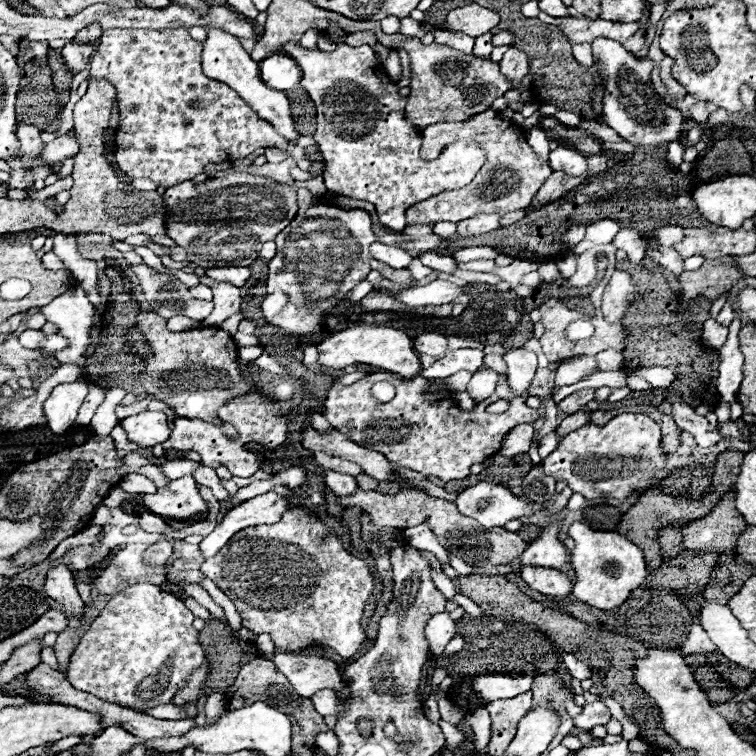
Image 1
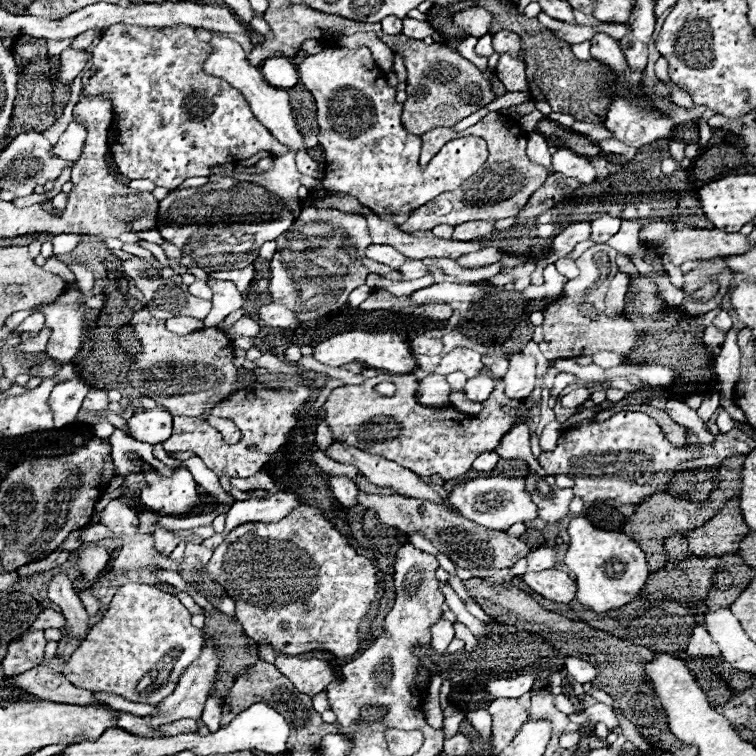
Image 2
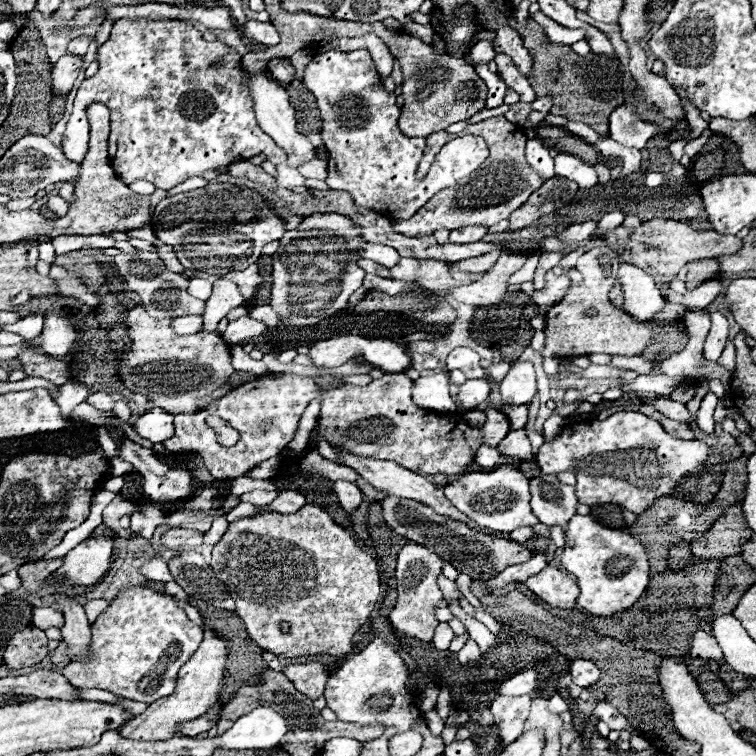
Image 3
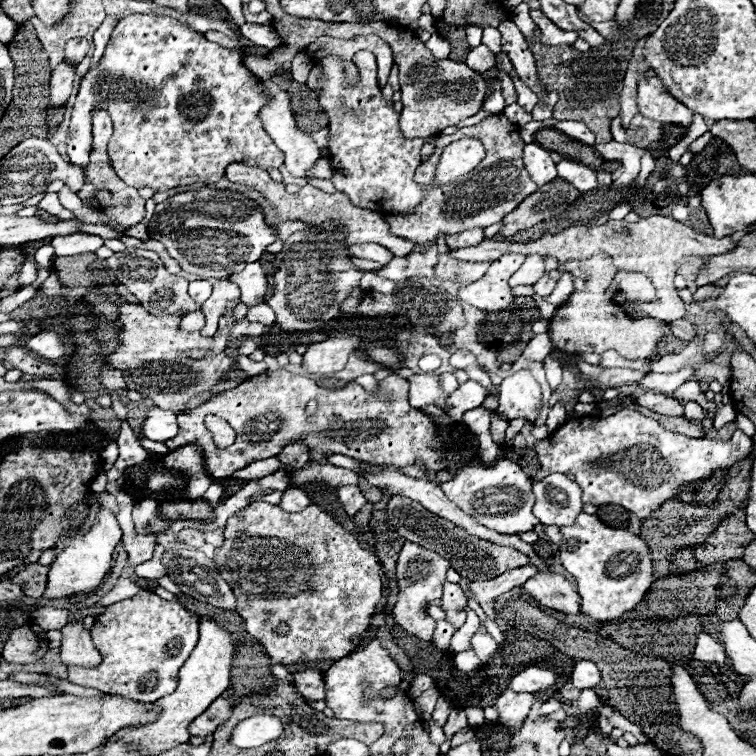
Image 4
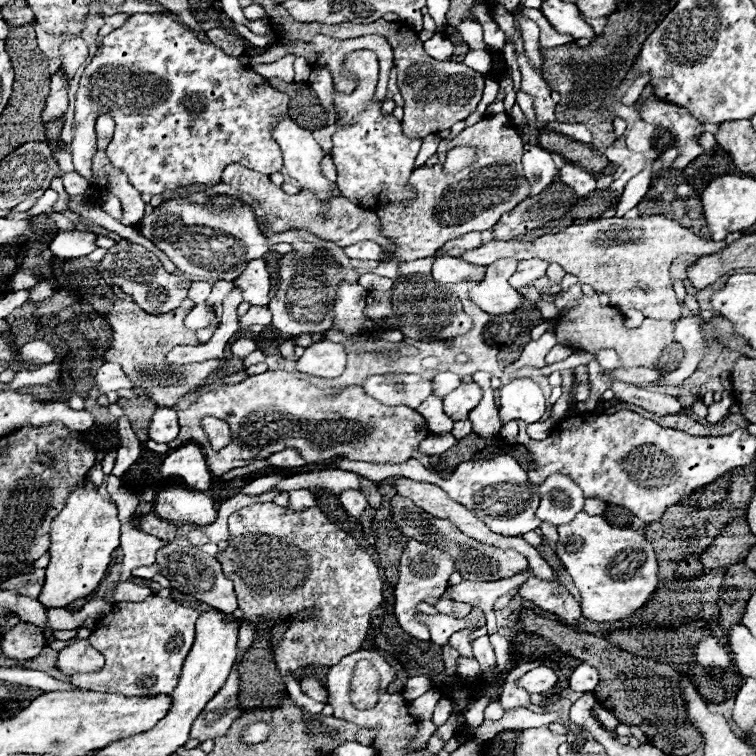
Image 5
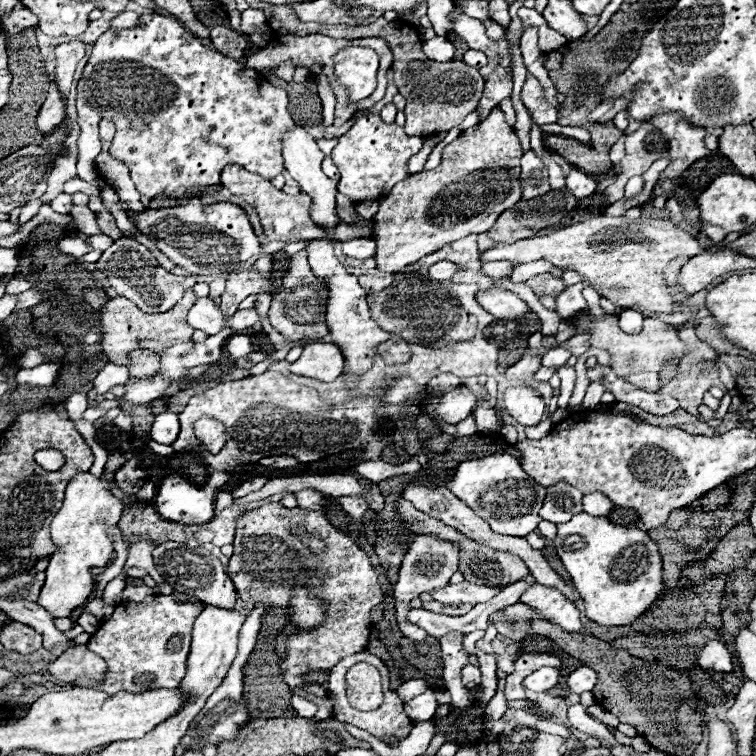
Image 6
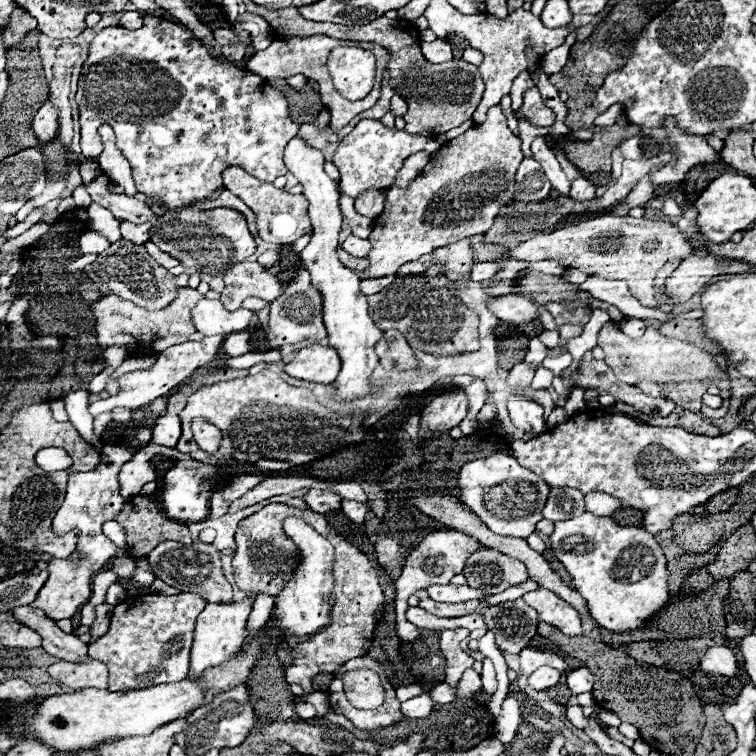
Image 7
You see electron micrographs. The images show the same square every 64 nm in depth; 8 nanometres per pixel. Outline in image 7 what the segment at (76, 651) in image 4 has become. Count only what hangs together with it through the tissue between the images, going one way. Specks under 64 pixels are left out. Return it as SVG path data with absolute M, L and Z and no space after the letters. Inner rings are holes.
M88 658L84 664L72 664L60 660L60 664L52 664L48 672L52 678L62 682L64 686L70 686L76 692L84 688L108 688L106 664L92 658Z

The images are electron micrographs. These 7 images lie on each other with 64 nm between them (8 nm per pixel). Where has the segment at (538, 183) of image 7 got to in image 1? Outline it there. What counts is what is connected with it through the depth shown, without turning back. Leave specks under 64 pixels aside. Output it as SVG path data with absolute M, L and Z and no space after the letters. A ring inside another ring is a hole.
M534 126L534 128L526 130L526 140L528 140L528 144L532 146L532 150L534 150L542 160L548 160L548 152L550 152L548 142L550 142L550 140L548 140L546 132L540 130L540 126Z

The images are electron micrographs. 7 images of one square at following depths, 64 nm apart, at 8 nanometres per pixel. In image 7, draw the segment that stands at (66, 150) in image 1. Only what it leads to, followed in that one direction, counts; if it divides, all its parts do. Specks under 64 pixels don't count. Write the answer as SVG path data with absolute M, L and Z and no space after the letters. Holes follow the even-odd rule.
M150 14L144 16L144 26L138 30L108 26L94 36L78 80L76 102L82 126L82 156L96 158L102 152L98 126L112 124L118 136L118 148L132 166L136 190L170 208L182 208L210 198L222 188L222 172L228 166L240 166L264 182L284 176L288 170L282 162L282 152L300 128L290 120L288 102L282 92L268 86L260 76L236 68L228 60L214 58L180 24Z

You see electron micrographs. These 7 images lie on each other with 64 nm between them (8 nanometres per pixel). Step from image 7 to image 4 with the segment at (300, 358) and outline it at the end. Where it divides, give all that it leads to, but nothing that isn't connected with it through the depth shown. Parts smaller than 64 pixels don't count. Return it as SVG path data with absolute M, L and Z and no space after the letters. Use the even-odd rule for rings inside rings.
M328 338L324 342L310 344L302 368L308 374L318 374L318 376L330 376L334 372L340 372L346 366L348 354L356 346L354 338Z

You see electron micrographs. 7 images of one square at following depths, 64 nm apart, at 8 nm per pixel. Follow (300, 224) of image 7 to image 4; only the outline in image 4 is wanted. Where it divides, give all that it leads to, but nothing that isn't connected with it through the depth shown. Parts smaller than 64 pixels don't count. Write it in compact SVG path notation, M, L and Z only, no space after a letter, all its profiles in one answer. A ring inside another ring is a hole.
M234 162L226 168L226 178L234 184L242 184L248 186L250 190L258 190L264 198L270 200L270 204L276 210L276 216L280 216L280 220L300 220L304 224L312 224L320 230L326 232L336 232L336 234L344 234L344 242L348 246L352 244L364 244L364 242L374 242L380 244L384 248L388 248L394 256L408 256L412 252L412 248L416 248L412 242L396 238L388 232L388 224L384 222L384 218L376 212L368 212L366 208L356 208L352 206L352 202L348 200L348 196L344 196L342 192L334 192L334 194L326 194L314 186L304 186L298 194L288 194L284 190L284 184L274 182L268 172L260 170L260 168L252 168L240 162Z

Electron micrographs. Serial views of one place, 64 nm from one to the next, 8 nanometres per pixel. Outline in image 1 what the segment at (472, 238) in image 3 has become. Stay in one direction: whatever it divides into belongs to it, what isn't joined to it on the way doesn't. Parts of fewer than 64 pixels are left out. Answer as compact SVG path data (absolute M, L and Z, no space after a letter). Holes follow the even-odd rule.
M482 214L482 216L474 216L470 220L462 220L458 224L456 234L462 238L468 236L480 236L480 234L488 234L492 230L500 228L500 216L498 214Z

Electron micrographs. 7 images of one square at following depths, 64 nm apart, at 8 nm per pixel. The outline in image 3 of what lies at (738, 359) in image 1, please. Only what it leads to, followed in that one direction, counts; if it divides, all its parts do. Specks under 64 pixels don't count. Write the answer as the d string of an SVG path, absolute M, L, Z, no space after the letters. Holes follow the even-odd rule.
M726 342L726 348L718 360L718 364L722 364L728 372L734 372L734 360L736 360L736 352L734 352L734 344Z

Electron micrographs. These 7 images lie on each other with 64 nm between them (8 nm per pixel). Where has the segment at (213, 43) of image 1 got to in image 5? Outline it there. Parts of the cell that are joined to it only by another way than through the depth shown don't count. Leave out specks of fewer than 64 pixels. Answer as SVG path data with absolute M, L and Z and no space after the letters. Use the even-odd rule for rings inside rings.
M282 118L274 128L274 138L284 152L286 172L302 184L304 190L316 194L320 202L332 200L332 182L322 176L320 160L324 158L322 148L312 138L310 130L300 128L290 118Z

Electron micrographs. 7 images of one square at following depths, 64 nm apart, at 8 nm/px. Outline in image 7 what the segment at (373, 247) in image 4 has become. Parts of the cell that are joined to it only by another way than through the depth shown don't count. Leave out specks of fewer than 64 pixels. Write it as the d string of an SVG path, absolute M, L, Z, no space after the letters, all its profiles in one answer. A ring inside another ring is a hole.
M350 234L350 236L342 242L342 248L344 248L348 254L356 256L356 258L366 258L368 252L370 252L370 242L368 242L366 238L358 238L358 236Z

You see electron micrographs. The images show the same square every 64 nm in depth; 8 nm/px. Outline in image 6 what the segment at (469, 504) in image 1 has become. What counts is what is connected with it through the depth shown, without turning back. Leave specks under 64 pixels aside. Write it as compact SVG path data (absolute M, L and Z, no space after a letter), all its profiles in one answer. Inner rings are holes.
M492 454L478 460L466 460L458 466L454 480L446 484L454 496L458 496L468 508L472 508L482 520L486 520L496 534L528 536L536 530L540 508L546 496L546 486L534 482L510 454Z

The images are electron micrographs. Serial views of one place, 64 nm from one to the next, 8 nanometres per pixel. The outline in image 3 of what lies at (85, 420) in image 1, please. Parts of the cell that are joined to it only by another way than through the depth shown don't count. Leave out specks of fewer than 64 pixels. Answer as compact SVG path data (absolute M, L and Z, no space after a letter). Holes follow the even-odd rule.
M96 392L92 396L88 396L88 404L92 404L94 408L98 408L102 412L108 412L112 410L114 406L114 400L110 394L104 394L104 392Z

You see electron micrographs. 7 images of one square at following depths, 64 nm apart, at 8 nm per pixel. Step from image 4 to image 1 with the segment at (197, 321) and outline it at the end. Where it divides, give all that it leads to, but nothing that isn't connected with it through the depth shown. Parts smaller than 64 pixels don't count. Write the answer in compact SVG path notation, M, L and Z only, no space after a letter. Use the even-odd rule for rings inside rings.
M183 315L172 317L167 321L168 329L175 332L187 331L199 326L199 322Z

